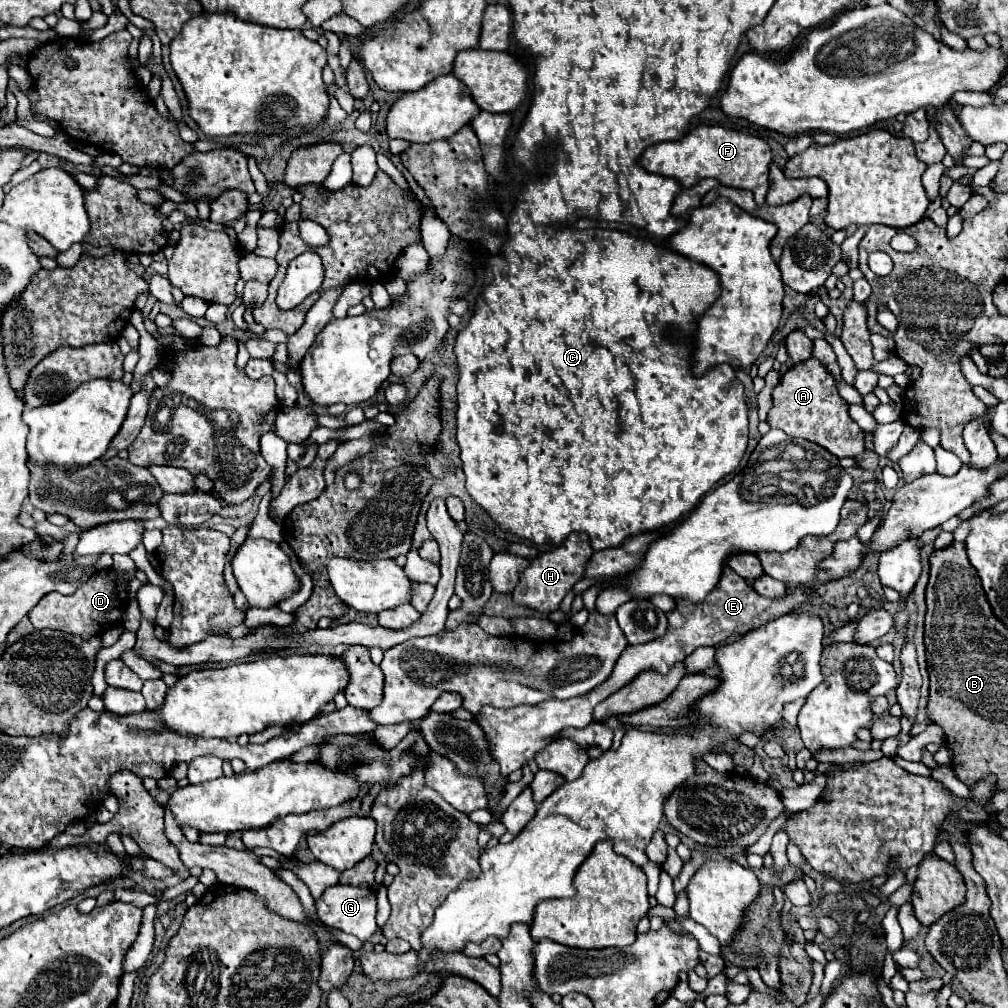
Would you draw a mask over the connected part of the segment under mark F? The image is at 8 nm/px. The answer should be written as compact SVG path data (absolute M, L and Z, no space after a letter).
M707 125L689 131L679 141L665 141L651 145L639 157L639 165L645 167L649 173L673 177L683 187L691 187L691 183L697 183L697 179L713 177L721 185L749 189L753 191L757 207L765 205L765 195L769 189L769 163L771 163L771 149L763 139L733 129L707 127Z

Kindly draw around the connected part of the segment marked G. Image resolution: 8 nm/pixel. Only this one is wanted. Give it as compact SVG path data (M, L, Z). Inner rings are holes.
M353 885L327 887L323 897L315 901L319 919L343 933L351 933L363 941L377 931L377 901L373 889Z

